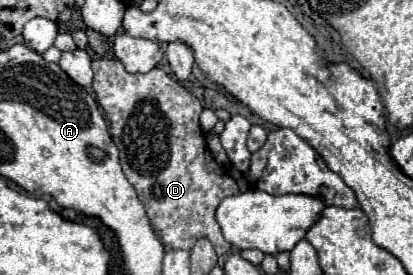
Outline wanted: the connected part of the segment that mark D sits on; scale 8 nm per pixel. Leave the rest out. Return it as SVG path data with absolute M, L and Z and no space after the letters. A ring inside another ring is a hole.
M103 57L93 61L93 73L93 91L111 123L111 137L121 153L123 173L135 187L141 203L145 205L147 215L157 231L157 237L167 249L187 251L195 245L197 239L207 237L213 243L217 255L227 255L233 245L225 241L221 227L215 219L215 211L225 197L237 195L239 187L235 179L231 179L223 171L223 167L213 159L211 151L207 149L203 131L199 127L199 115L203 111L199 99L193 97L177 79L169 77L159 67L143 75L131 75L123 69L119 61Z

